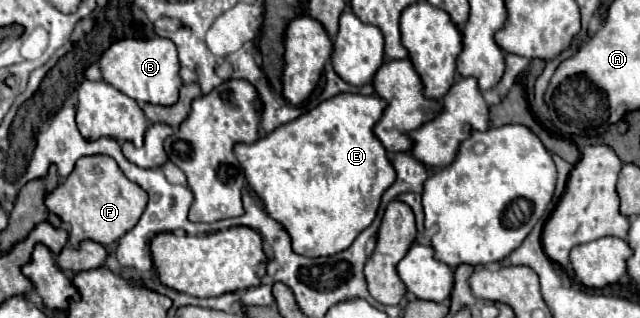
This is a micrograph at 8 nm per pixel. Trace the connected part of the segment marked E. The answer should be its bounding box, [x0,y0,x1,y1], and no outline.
[234,93,396,257]

